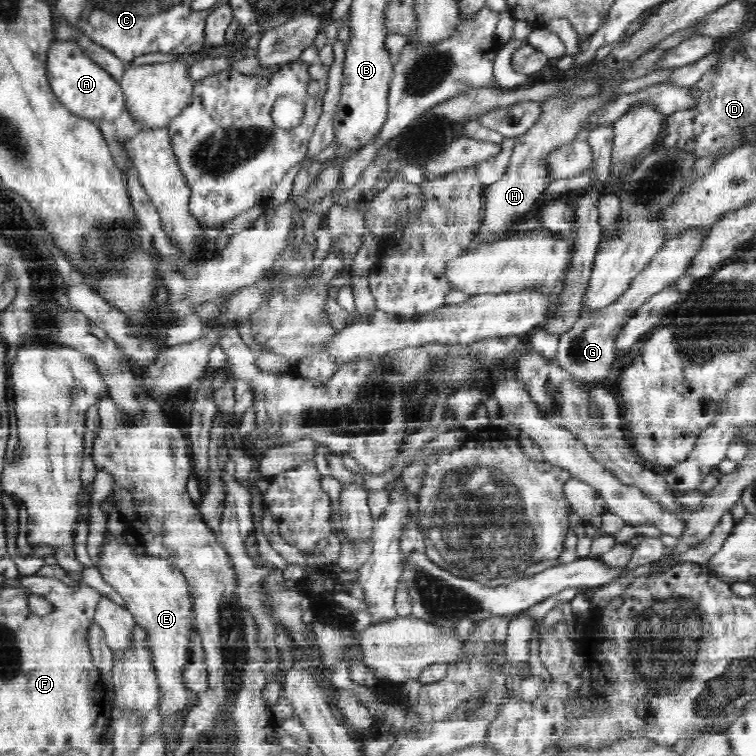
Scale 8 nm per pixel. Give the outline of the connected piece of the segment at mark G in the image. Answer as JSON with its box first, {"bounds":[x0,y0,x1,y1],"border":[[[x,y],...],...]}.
{"bounds":[554,225,704,385],"border":[[[704,225],[688,227],[677,237],[670,237],[651,258],[646,268],[632,280],[630,288],[611,306],[603,310],[587,310],[580,312],[578,320],[572,328],[559,336],[557,353],[554,360],[564,372],[574,376],[576,381],[586,385],[598,385],[607,380],[608,370],[612,368],[618,352],[615,349],[615,340],[626,321],[654,294],[664,290],[668,284],[673,284],[682,277],[698,249],[703,243]]]}

